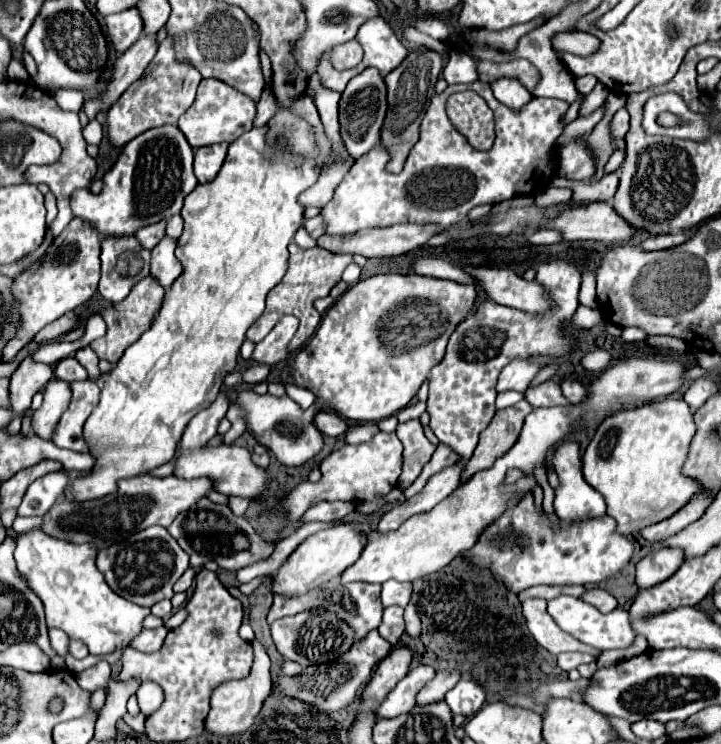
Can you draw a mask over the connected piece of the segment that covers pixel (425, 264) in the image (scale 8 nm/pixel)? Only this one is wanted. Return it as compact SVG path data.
M419 258L413 262L413 272L423 274L423 276L433 276L433 278L445 278L445 280L453 280L459 284L473 284L475 288L479 288L479 282L467 274L465 270L461 270L455 264L449 264L445 260L439 258Z

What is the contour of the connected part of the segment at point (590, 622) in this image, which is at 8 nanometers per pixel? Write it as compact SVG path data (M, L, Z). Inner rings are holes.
M557 596L549 602L547 606L547 614L557 622L557 626L565 632L569 632L571 636L575 636L577 640L581 640L583 644L589 644L597 650L609 650L609 648L627 648L635 634L629 626L629 612L623 608L615 608L609 614L601 614L595 606L573 598L573 596Z

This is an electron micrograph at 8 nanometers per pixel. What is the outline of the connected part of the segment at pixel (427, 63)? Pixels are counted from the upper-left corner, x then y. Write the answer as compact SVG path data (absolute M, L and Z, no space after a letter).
M417 48L407 54L405 62L401 62L401 66L397 66L397 70L391 70L385 76L385 84L389 90L389 96L387 96L389 110L387 110L385 124L381 128L379 144L387 146L391 152L391 162L387 164L387 170L393 174L399 174L403 170L409 150L419 140L419 126L421 126L421 120L429 106L429 100L435 94L435 82L437 82L437 76L441 70L443 70L441 54L427 50L427 48Z

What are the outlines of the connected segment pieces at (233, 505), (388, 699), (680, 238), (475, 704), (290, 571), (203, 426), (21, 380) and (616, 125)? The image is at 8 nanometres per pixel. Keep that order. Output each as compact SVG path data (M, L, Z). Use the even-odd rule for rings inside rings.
M229 496L229 508L233 510L233 514L243 516L243 512L247 510L247 506L251 504L251 498L241 498L241 496Z
M417 666L409 670L409 674L377 706L377 718L397 718L407 714L415 706L415 694L433 678L433 674L435 670L431 666Z
M665 234L665 236L649 236L641 242L641 246L645 250L667 250L673 246L683 244L685 240L689 240L687 234Z
M461 678L447 692L445 702L453 714L463 714L469 718L485 704L485 690L479 684L475 684L471 678Z
M343 522L325 530L319 530L317 534L311 534L291 556L289 560L279 568L275 580L273 580L273 592L275 594L303 594L311 588L317 588L331 578L341 576L347 566L351 566L359 556L361 550L365 548L367 536L361 534L357 524L353 522Z
M221 390L221 394L215 398L211 406L207 406L195 418L191 418L191 422L183 432L181 448L197 448L207 444L213 436L217 436L219 422L225 418L227 410L229 410L229 400L225 396L225 390Z
M31 356L25 358L11 376L11 408L15 412L27 410L31 406L33 394L43 390L51 378L53 370L49 364L35 362Z
M625 107L617 110L617 114L613 114L613 122L611 122L609 126L611 126L613 140L625 138L625 134L627 134L627 130L629 130L629 114L627 114Z

